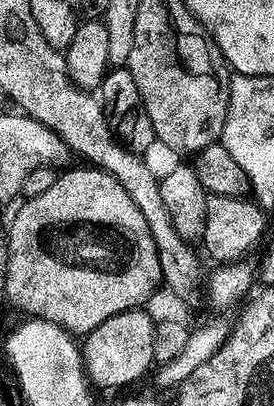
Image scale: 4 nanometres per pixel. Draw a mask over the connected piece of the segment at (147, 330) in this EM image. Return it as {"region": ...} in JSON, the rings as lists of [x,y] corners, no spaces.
{"region":[[[143,307],[131,308],[87,333],[82,340],[84,365],[93,385],[101,384],[104,388],[118,388],[122,384],[132,384],[154,368],[154,336],[157,321]]]}

